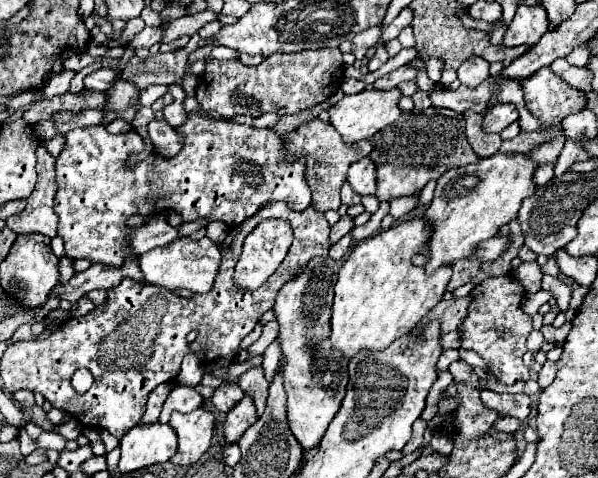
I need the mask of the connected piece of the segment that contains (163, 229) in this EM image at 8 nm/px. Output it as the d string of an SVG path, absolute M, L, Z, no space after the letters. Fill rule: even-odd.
M155 216L149 220L147 226L143 228L137 228L131 236L131 246L135 246L135 254L143 254L151 248L157 248L157 246L167 246L171 244L173 240L181 238L179 236L179 230L173 228L165 216Z

